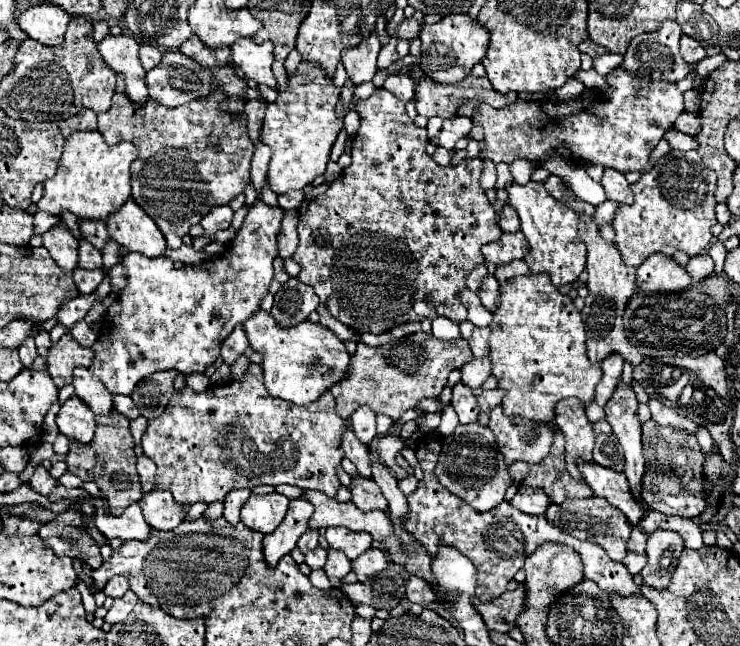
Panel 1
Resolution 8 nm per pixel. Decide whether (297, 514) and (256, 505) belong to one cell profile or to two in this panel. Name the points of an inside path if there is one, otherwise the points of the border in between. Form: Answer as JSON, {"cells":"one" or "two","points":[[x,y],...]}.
{"cells":"two","points":[[264,535],[272,534],[273,530],[276,530],[277,526],[281,525],[281,522],[284,521],[285,516],[287,515],[287,510],[290,501]]}

